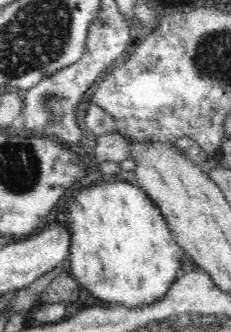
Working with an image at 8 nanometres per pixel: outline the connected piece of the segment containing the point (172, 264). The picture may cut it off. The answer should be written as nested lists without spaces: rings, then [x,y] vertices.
[[[104,179],[96,183],[89,184],[85,188],[77,190],[73,194],[73,200],[67,200],[67,206],[63,208],[61,219],[65,219],[70,236],[70,253],[67,258],[66,268],[68,268],[72,277],[87,288],[93,296],[99,298],[103,304],[115,303],[131,307],[141,307],[146,304],[154,303],[156,300],[162,299],[169,290],[171,284],[174,283],[177,274],[181,273],[181,264],[183,264],[183,256],[185,251],[178,245],[175,236],[172,235],[171,229],[168,227],[167,221],[163,218],[163,213],[159,207],[151,201],[151,198],[143,191],[141,187],[135,186],[129,181],[113,180],[105,181]]]

